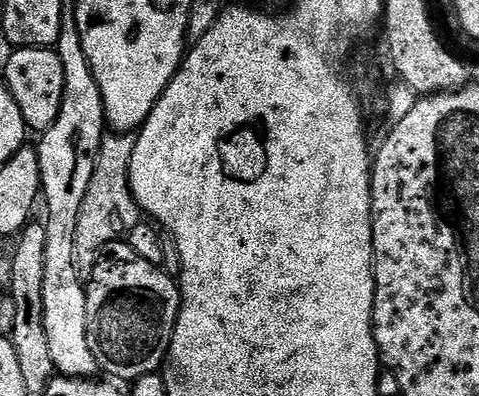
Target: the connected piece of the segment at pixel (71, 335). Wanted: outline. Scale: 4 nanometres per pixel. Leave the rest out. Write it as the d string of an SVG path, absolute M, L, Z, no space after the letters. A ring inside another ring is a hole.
M73 17L63 18L62 21L62 32L58 38L57 53L62 61L64 61L64 79L66 85L64 87L64 101L60 107L60 117L56 117L56 121L52 124L47 131L41 132L40 139L42 144L37 144L36 150L40 157L40 171L42 177L42 193L41 198L44 200L44 207L50 212L44 216L44 222L46 224L46 236L48 237L48 245L44 249L44 329L48 333L48 349L52 352L52 365L54 366L55 372L59 376L67 379L88 379L99 374L100 368L96 357L92 355L92 348L88 345L88 313L86 312L86 288L84 286L83 276L78 274L76 269L76 225L80 221L80 205L84 205L84 197L88 193L88 185L92 181L92 173L94 172L94 166L98 160L99 152L102 150L102 136L107 130L108 124L106 122L106 110L102 104L102 94L100 89L96 85L96 77L92 73L92 69L88 65L88 57L84 57L84 45L80 41L80 33L78 32L78 26Z

